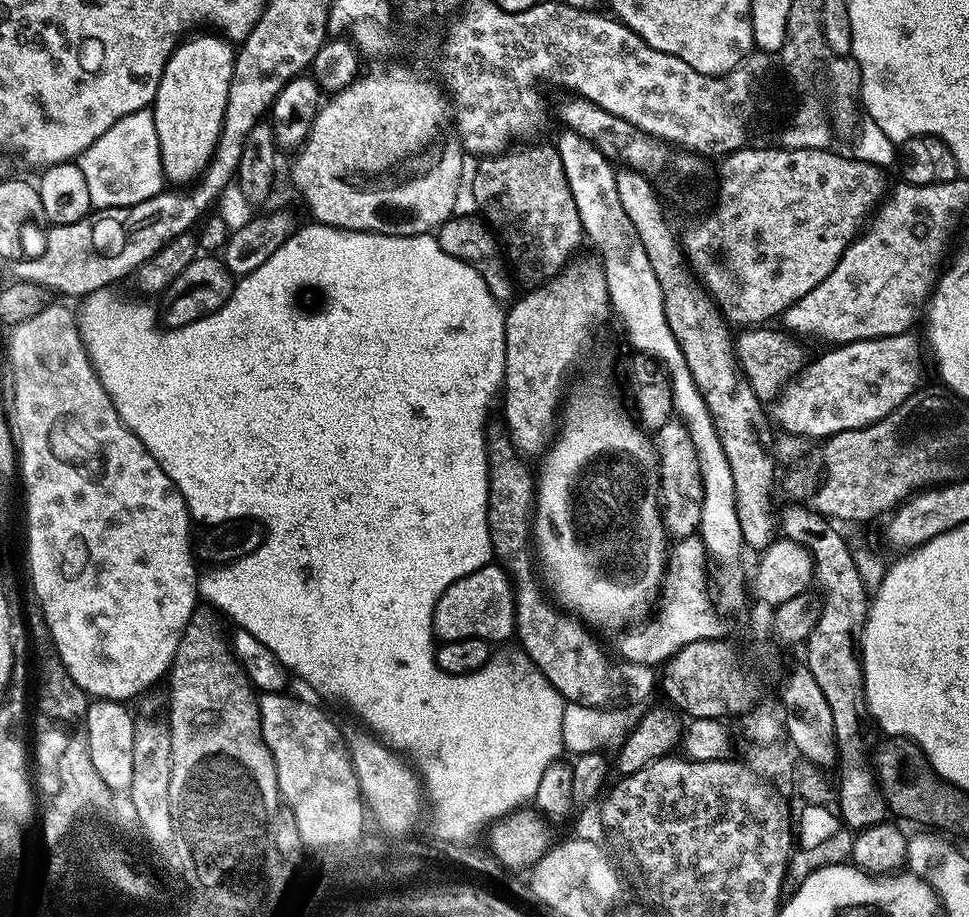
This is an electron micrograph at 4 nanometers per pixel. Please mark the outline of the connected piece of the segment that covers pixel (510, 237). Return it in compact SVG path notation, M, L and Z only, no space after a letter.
M534 144L520 148L511 147L506 151L493 153L483 157L474 176L472 192L480 203L483 217L497 230L505 244L509 257L520 260L522 266L530 268L534 264L534 256L540 258L540 267L545 277L557 275L564 256L560 252L568 252L583 241L583 228L576 203L571 192L567 190L565 170L555 145Z

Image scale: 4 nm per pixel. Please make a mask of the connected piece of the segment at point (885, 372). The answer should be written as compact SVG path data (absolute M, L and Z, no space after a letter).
M911 331L903 332L897 336L883 336L882 338L874 338L873 340L859 340L858 342L850 342L849 344L842 344L839 346L829 347L828 352L824 352L816 361L805 363L804 367L784 385L779 396L776 397L774 403L770 408L770 416L774 421L775 427L780 428L784 432L789 432L792 436L816 436L815 438L827 438L845 432L846 430L854 430L855 428L868 428L874 422L878 422L882 418L886 418L891 414L898 405L907 400L913 392L921 387L920 384L920 348L922 352L922 344L912 337Z

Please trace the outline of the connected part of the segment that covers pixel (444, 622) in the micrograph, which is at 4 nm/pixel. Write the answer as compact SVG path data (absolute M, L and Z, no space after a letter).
M489 562L473 569L470 575L452 583L439 599L433 616L433 631L441 641L480 636L498 644L511 634L513 637L518 626L516 590L507 574L494 564Z

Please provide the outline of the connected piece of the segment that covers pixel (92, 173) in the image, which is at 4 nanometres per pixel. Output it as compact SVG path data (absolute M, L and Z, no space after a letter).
M148 110L126 114L126 118L114 122L102 138L95 140L80 155L78 163L97 209L131 208L133 204L148 200L166 188L156 117Z

